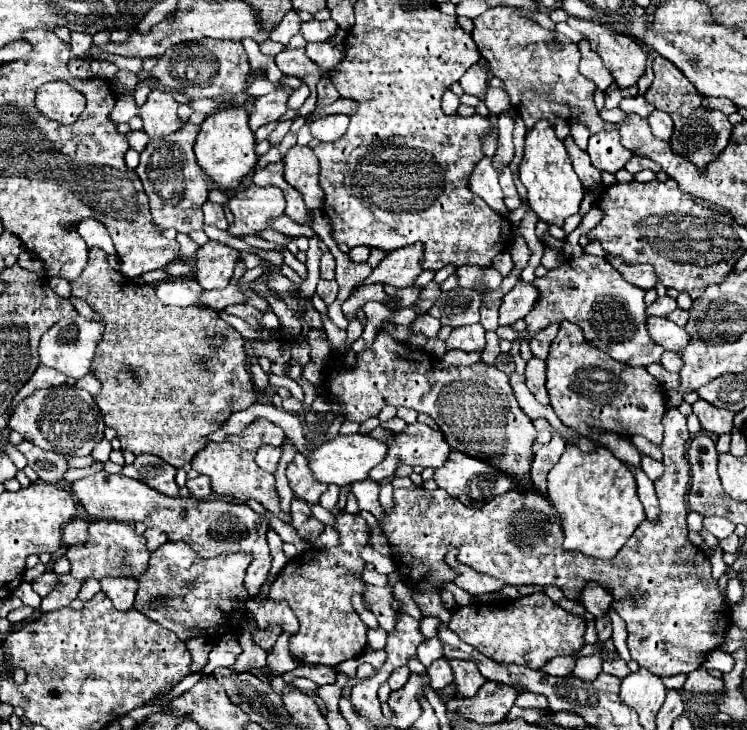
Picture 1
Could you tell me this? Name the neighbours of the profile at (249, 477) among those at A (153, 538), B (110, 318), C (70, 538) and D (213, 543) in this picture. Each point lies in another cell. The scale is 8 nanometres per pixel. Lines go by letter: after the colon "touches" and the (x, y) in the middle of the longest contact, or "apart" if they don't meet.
A: apart
B: touches (198, 451)
C: apart
D: touches (199, 498)

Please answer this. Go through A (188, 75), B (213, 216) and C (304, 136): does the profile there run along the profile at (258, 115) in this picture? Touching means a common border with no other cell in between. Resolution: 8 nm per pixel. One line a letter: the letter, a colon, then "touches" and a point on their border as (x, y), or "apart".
A: apart
B: apart
C: apart

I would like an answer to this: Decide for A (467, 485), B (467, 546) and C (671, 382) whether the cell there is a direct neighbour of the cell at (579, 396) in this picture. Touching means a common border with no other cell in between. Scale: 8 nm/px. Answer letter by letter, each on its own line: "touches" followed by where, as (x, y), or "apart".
A: apart
B: touches (663, 426)
C: touches (656, 379)

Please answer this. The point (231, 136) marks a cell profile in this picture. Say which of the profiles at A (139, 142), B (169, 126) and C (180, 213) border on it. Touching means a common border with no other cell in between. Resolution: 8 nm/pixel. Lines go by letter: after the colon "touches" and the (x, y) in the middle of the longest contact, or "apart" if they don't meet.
A: apart
B: apart
C: touches (196, 158)

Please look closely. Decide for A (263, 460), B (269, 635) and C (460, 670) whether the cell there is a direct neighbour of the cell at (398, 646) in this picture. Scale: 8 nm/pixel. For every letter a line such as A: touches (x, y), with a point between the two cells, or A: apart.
A: apart
B: apart
C: apart

